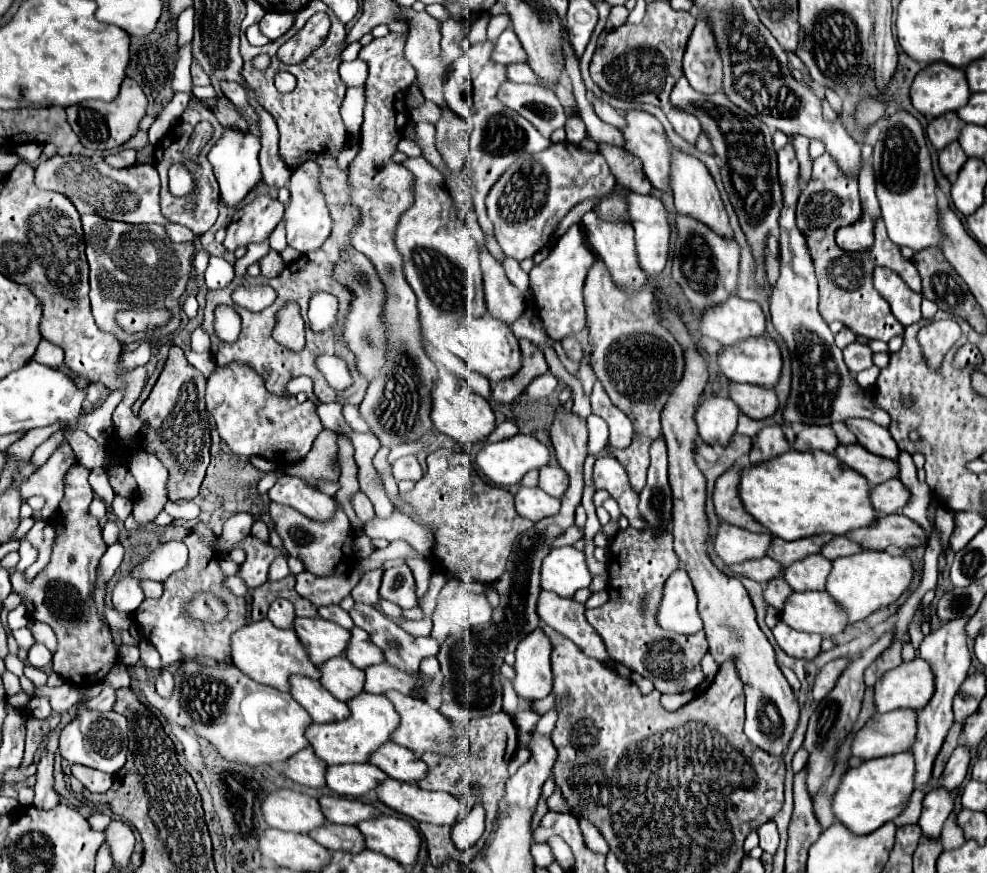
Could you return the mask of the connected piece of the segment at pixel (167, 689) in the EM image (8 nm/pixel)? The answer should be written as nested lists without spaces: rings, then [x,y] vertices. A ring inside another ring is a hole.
[[[161,671],[161,673],[157,675],[155,685],[157,685],[157,693],[159,693],[161,697],[169,699],[169,697],[173,695],[173,675],[171,675],[169,671]]]

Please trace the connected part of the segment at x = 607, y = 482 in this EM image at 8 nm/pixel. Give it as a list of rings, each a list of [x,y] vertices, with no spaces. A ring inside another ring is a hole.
[[[611,455],[597,457],[593,477],[595,477],[595,489],[607,489],[611,493],[611,497],[619,503],[621,513],[627,517],[631,527],[639,531],[647,529],[637,509],[639,493],[631,489],[631,483],[627,481],[627,471],[623,469],[623,465],[619,465],[619,461],[615,461],[615,457]]]

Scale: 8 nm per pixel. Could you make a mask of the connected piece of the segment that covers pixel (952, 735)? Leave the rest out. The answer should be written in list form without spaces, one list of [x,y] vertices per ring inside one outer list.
[[[953,723],[951,731],[949,731],[949,735],[947,735],[947,739],[945,739],[945,743],[943,743],[943,747],[941,747],[937,759],[935,759],[935,765],[933,765],[933,779],[939,779],[939,777],[941,777],[947,759],[951,757],[953,749],[961,743],[961,733],[963,733],[963,723],[959,723],[959,725]]]

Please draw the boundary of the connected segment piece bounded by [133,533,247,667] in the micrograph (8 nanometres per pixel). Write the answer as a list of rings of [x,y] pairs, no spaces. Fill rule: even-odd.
[[[189,533],[187,537],[181,539],[187,549],[189,549],[189,567],[169,575],[163,581],[163,595],[159,599],[145,599],[141,607],[133,613],[135,621],[145,629],[147,641],[159,651],[161,655],[161,665],[171,667],[177,661],[183,659],[201,659],[201,657],[211,657],[219,663],[231,665],[231,633],[247,625],[247,601],[245,597],[233,595],[227,587],[223,587],[223,581],[227,575],[219,567],[219,555],[207,547],[197,535]],[[197,591],[213,591],[219,597],[223,597],[229,605],[229,615],[221,625],[201,625],[197,621],[187,621],[183,613],[183,601],[191,599]]]

